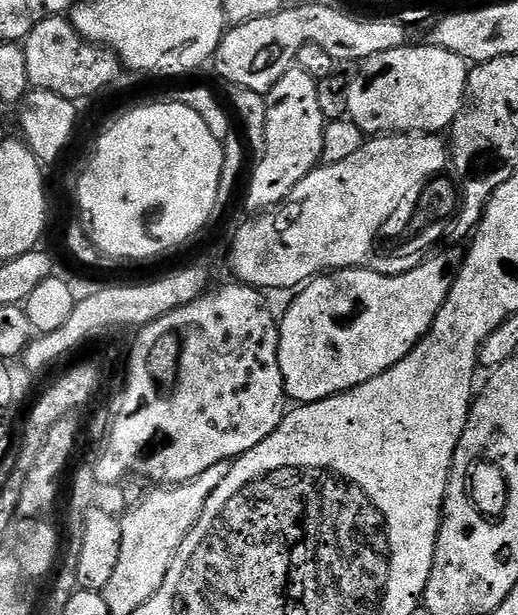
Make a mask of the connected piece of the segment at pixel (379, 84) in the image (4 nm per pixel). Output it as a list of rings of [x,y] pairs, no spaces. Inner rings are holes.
[[[407,46],[405,48],[397,48],[396,50],[388,50],[361,61],[358,68],[358,76],[352,82],[352,90],[348,90],[348,116],[356,126],[360,126],[360,130],[364,134],[442,134],[453,125],[455,118],[460,114],[462,103],[466,97],[467,61],[446,49],[429,46],[421,47],[413,48],[413,46]]]

